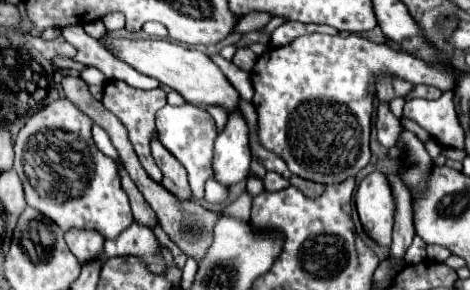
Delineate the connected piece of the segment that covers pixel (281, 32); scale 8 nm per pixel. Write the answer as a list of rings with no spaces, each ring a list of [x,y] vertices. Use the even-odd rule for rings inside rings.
[[[286,22],[282,26],[278,26],[274,32],[272,32],[272,38],[270,38],[270,46],[272,48],[278,48],[278,46],[286,46],[290,44],[294,38],[298,36],[306,36],[306,34],[314,34],[314,32],[320,32],[320,34],[338,34],[336,28],[330,28],[330,26],[320,26],[320,24],[300,24],[300,22]]]

